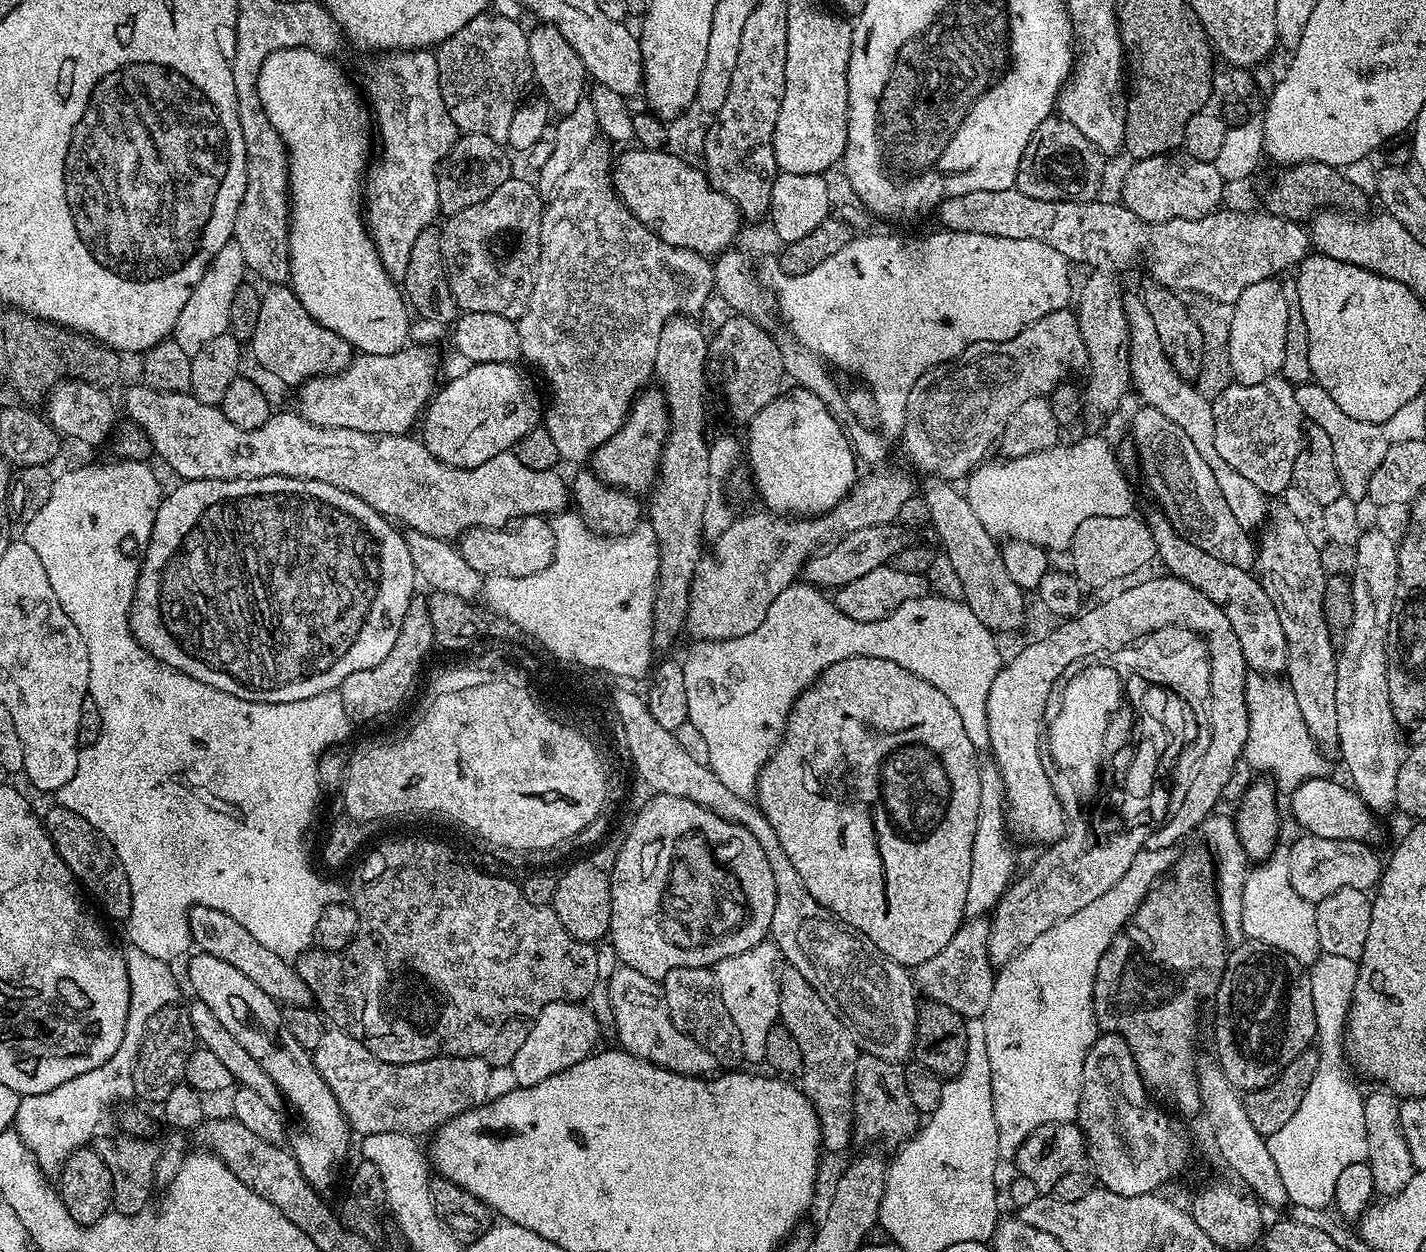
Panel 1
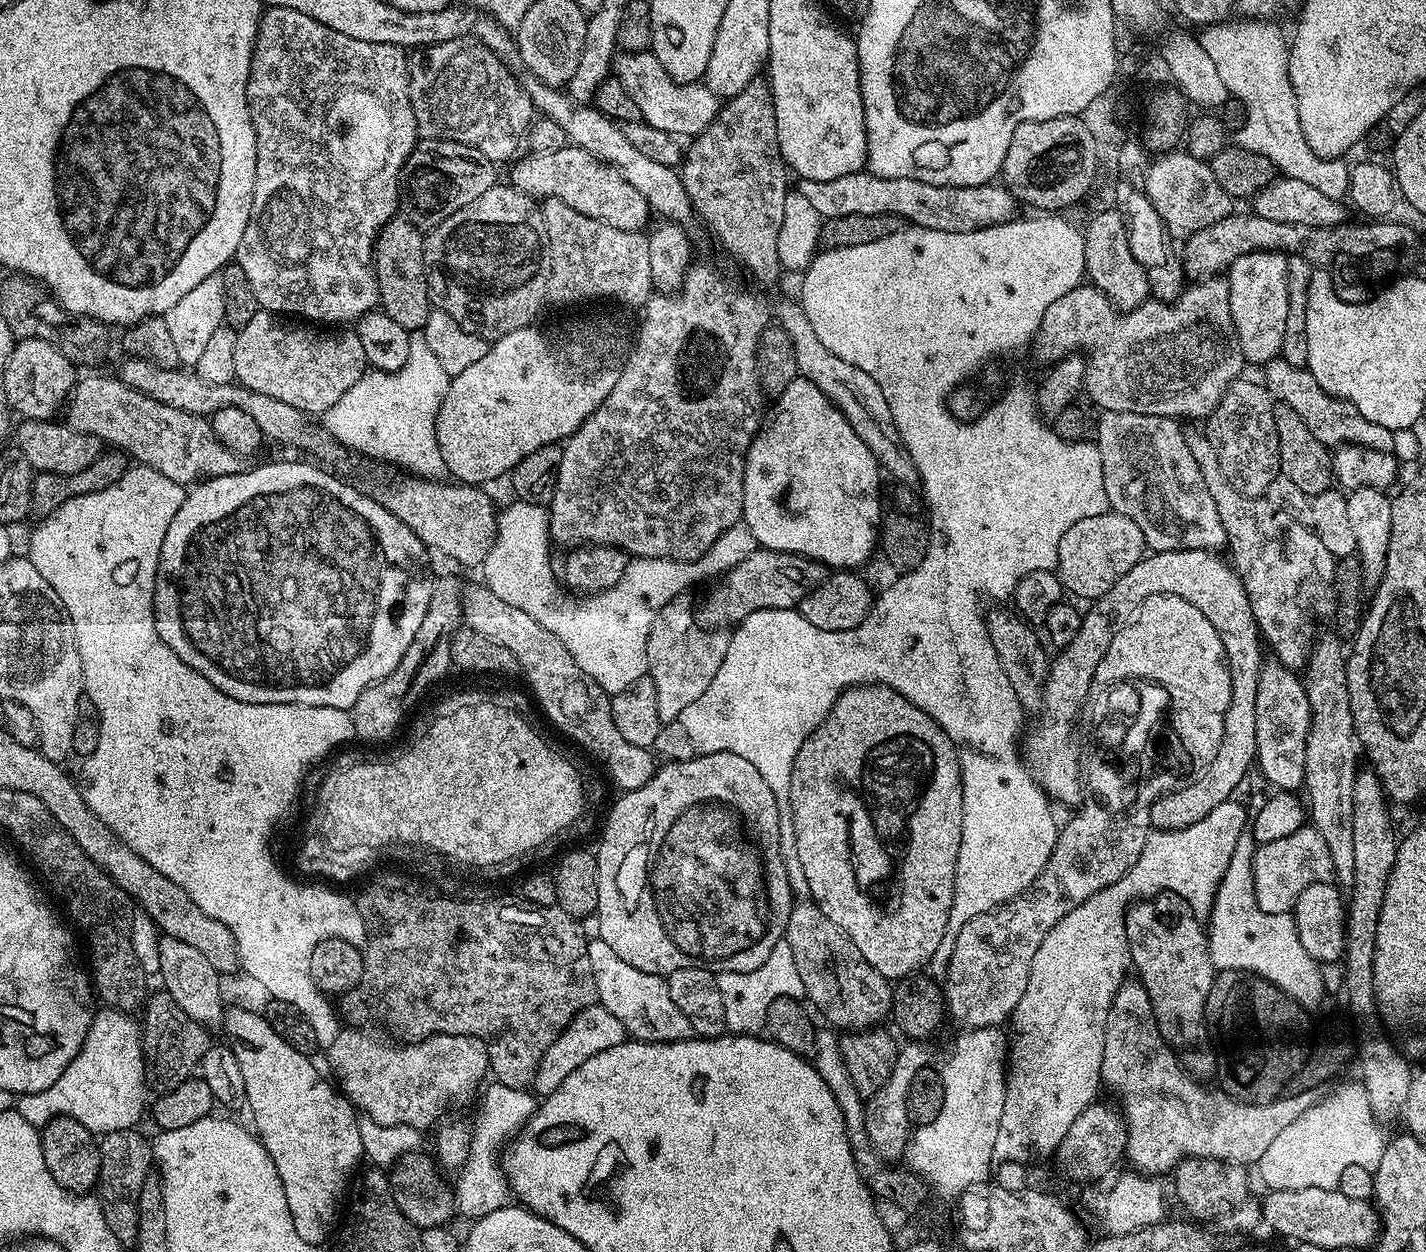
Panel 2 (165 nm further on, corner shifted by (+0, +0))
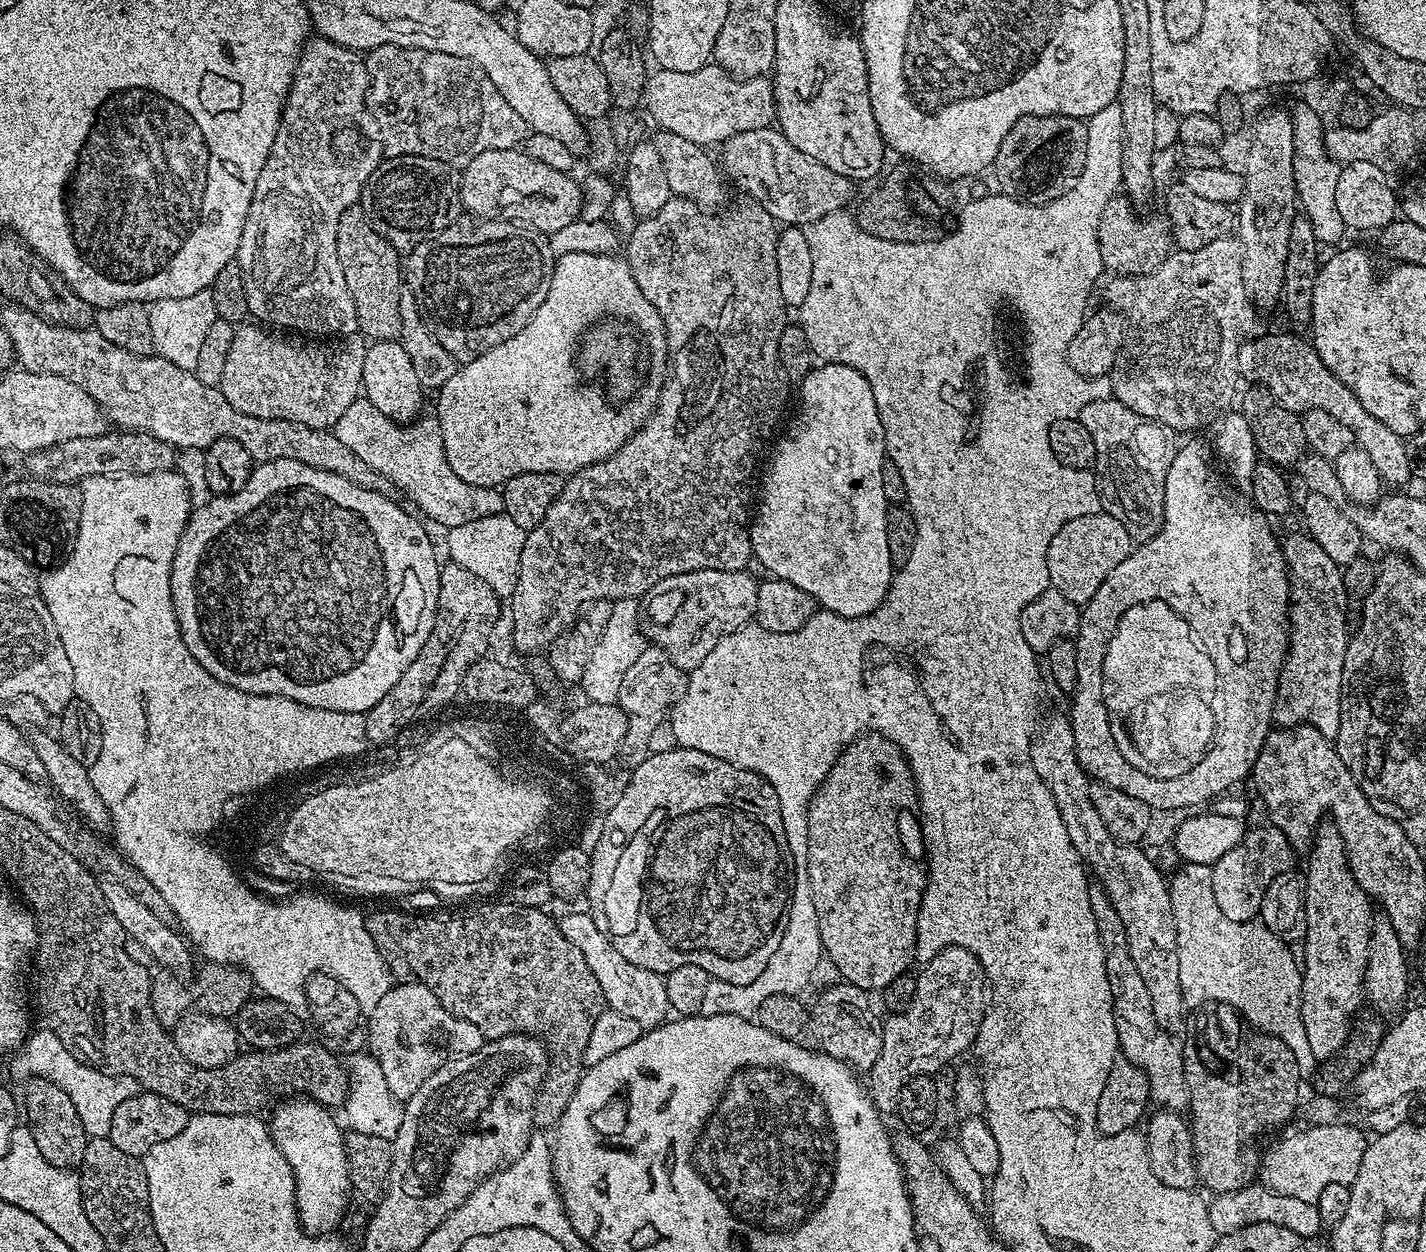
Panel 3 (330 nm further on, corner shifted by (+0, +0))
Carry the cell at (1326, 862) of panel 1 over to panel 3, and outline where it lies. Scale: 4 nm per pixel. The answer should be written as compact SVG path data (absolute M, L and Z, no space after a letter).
M1271 826L1249 827L1241 841L1211 866L1212 893L1214 902L1218 902L1218 910L1222 910L1222 914L1234 922L1246 924L1255 921L1270 882L1274 882L1278 874L1293 867L1292 852L1294 845L1286 838L1286 834L1282 834L1282 830Z

